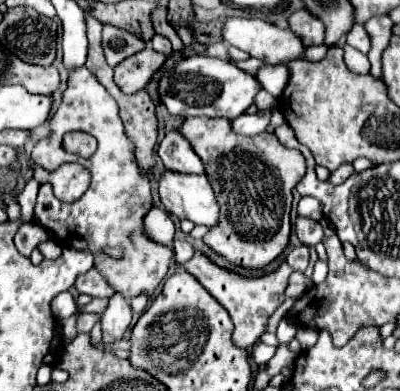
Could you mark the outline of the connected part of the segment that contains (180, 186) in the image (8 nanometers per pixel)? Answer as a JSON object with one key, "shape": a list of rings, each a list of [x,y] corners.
{"shape":[[[165,170],[159,180],[159,198],[167,212],[177,218],[189,218],[209,228],[217,224],[219,206],[205,174],[187,176],[183,172]]]}

